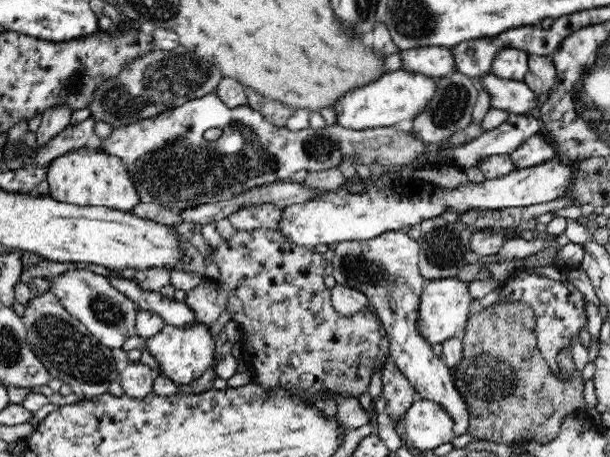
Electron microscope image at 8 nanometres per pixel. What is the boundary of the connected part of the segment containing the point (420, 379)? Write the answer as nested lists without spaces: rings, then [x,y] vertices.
[[[406,230],[389,231],[381,233],[379,237],[365,241],[341,241],[334,250],[328,274],[332,275],[337,284],[363,292],[368,299],[368,305],[373,307],[377,318],[382,325],[383,334],[388,337],[390,357],[395,362],[403,375],[411,382],[416,391],[417,398],[432,401],[440,405],[454,421],[452,427],[455,437],[462,437],[469,431],[469,406],[465,404],[465,398],[453,384],[453,376],[450,369],[445,366],[441,358],[437,357],[431,350],[431,345],[417,329],[420,295],[423,291],[423,283],[426,279],[421,275],[419,261],[420,247],[418,241],[411,238]]]

